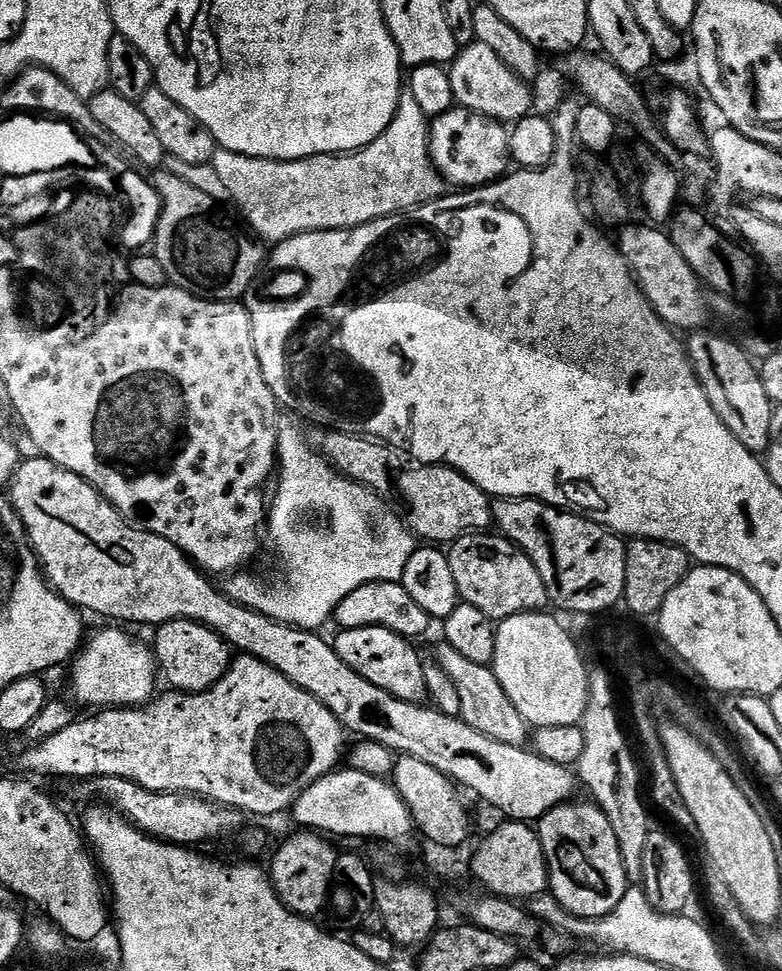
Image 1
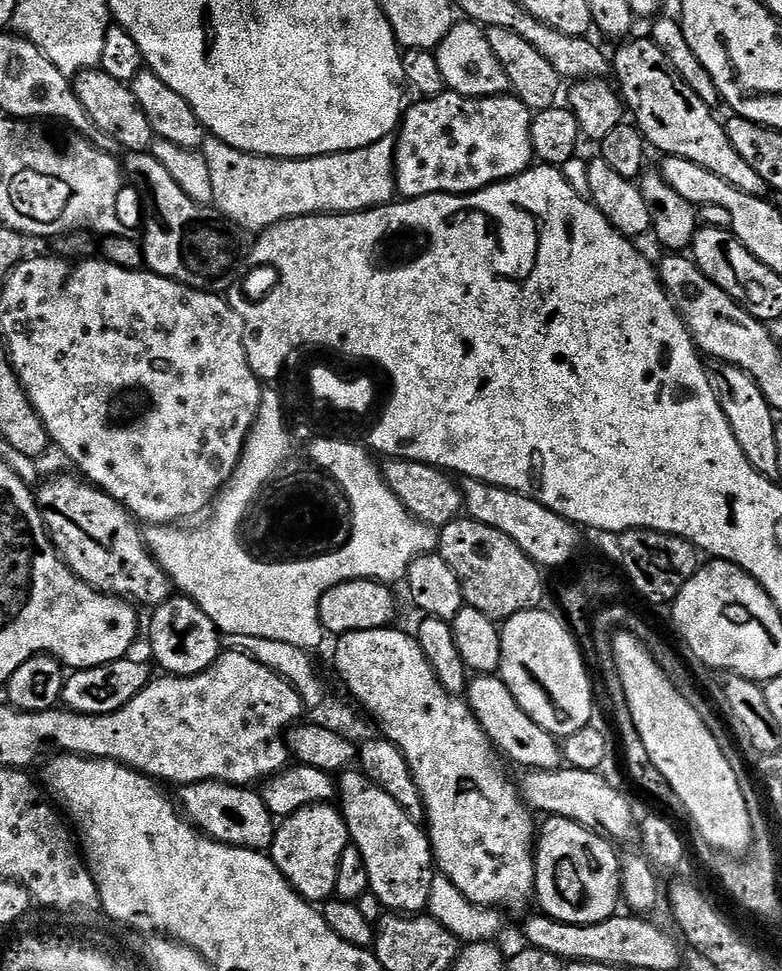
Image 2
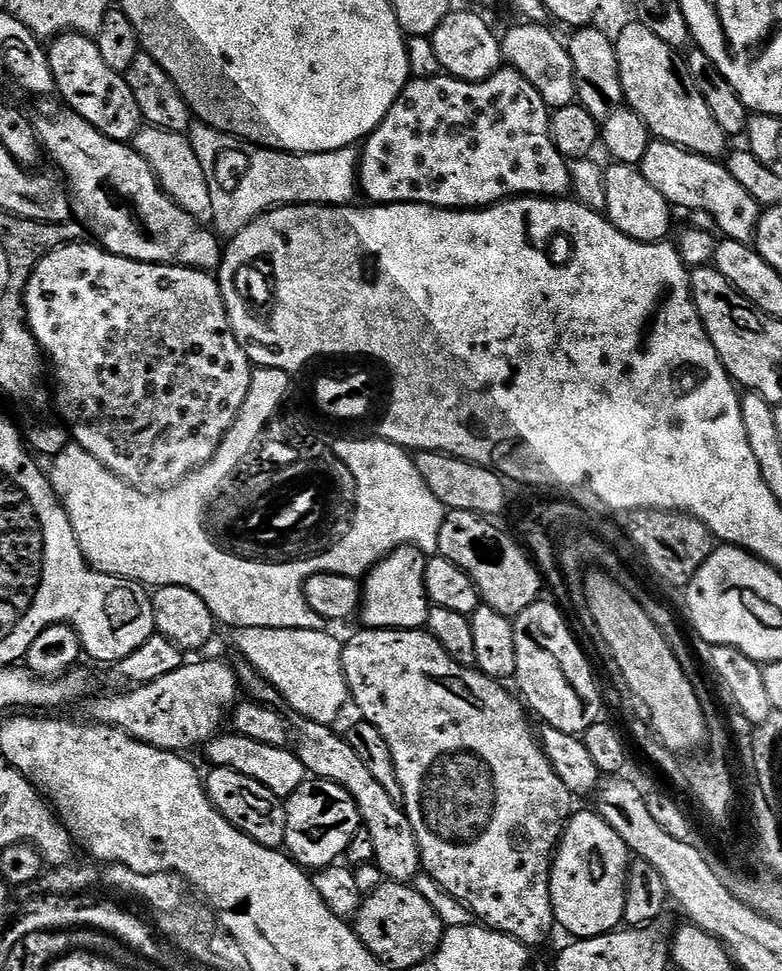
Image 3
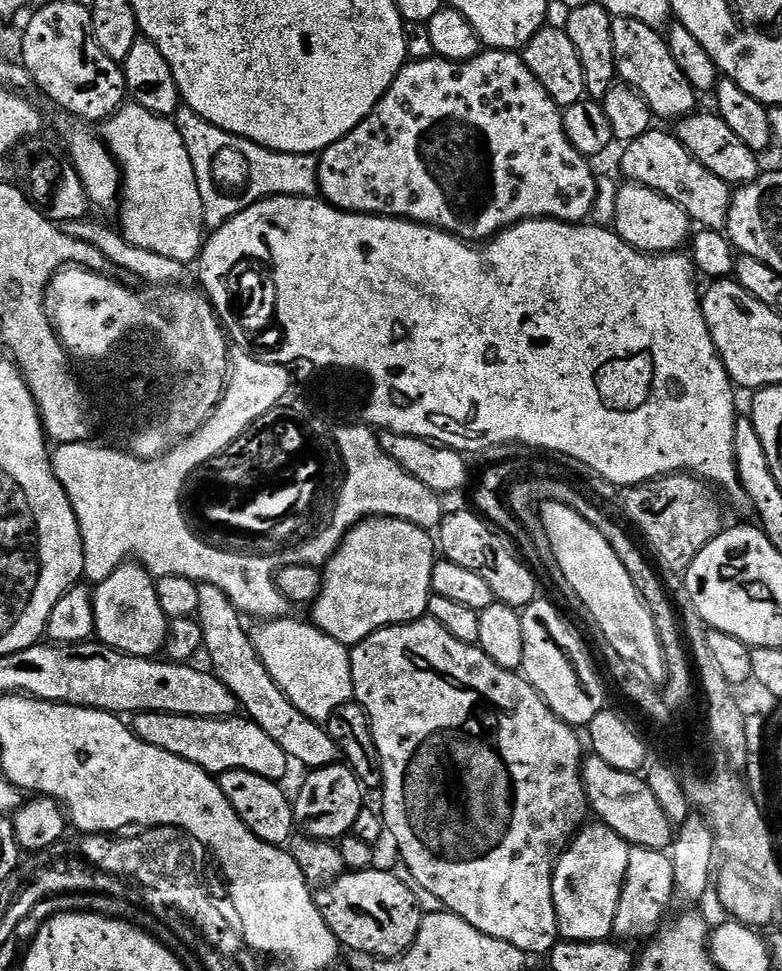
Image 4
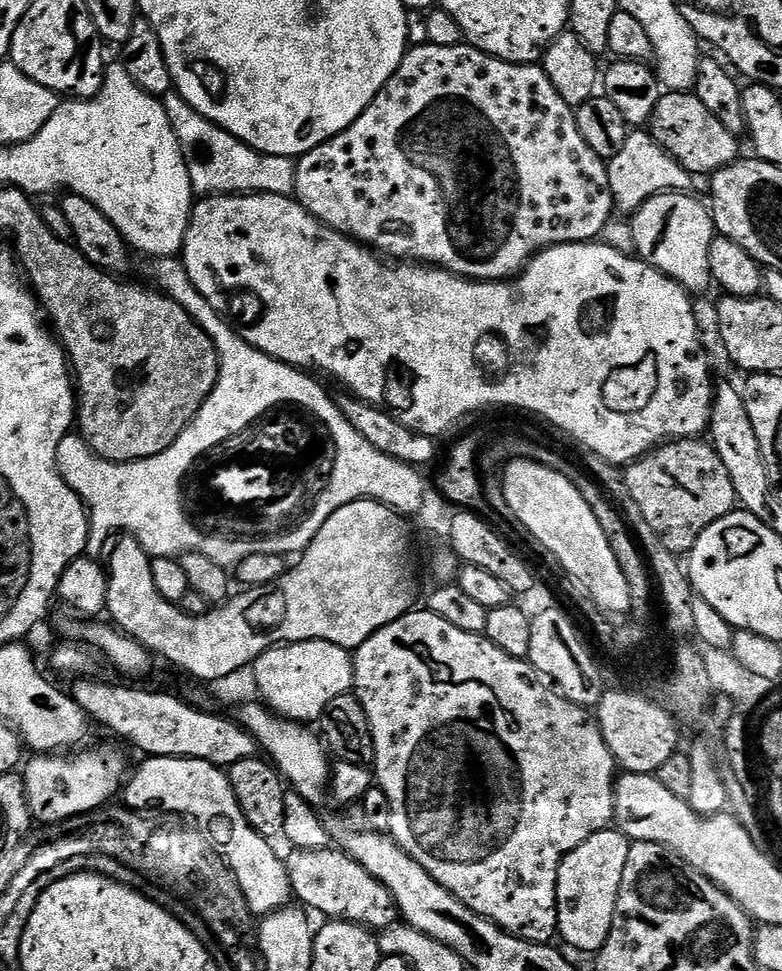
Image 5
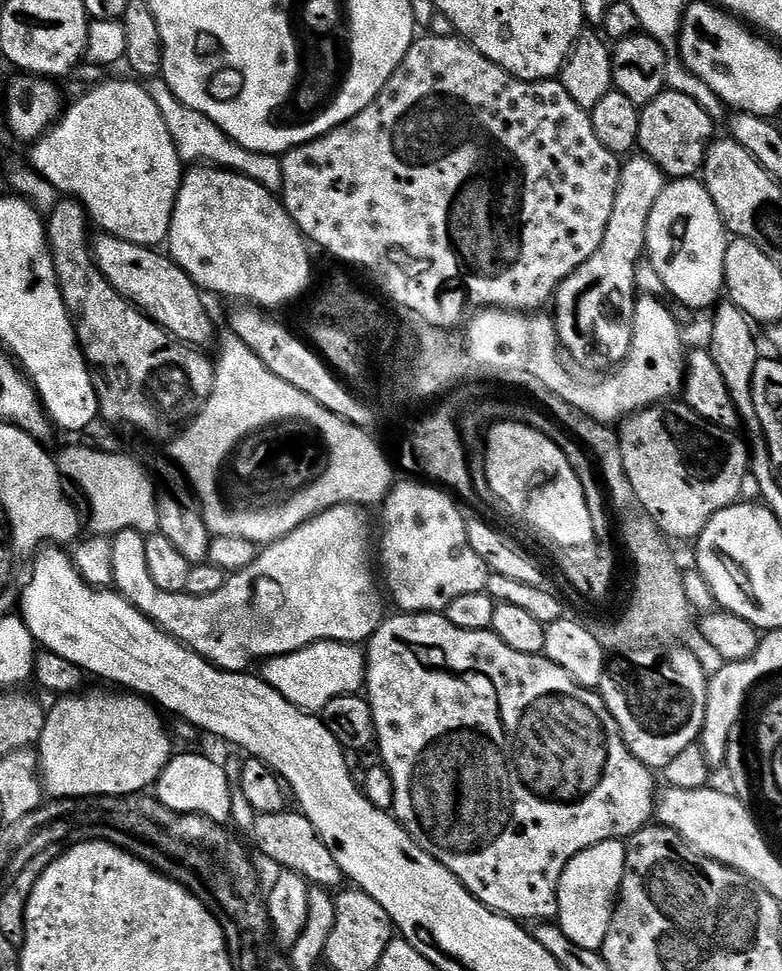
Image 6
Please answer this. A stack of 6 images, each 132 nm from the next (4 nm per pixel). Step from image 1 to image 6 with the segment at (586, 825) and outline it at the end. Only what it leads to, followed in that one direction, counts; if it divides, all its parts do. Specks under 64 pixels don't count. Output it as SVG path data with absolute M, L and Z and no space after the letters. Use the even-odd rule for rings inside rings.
M622 840L598 842L582 850L569 862L560 875L560 885L556 888L556 920L570 942L583 946L585 950L600 952L603 949L625 870L626 844Z

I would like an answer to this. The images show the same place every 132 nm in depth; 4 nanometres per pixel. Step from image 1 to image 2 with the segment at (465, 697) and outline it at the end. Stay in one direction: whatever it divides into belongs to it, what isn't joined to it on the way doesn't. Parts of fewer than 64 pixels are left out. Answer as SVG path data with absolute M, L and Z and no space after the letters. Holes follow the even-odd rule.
M476 674L471 677L466 699L473 712L480 720L480 725L498 745L499 751L509 761L521 764L521 769L537 772L551 772L562 764L562 744L555 736L551 736L510 694L510 690L496 674Z

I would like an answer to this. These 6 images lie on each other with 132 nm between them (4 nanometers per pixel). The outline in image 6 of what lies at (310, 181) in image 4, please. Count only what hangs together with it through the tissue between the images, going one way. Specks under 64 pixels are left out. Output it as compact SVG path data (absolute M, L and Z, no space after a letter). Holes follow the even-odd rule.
M152 78L147 81L146 87L150 98L154 98L154 106L166 121L166 130L170 130L170 138L174 138L174 146L178 150L181 161L188 166L204 165L227 168L230 172L237 172L239 176L250 178L258 182L266 190L279 193L284 186L280 156L271 156L269 152L255 152L246 150L238 142L234 142L222 131L214 121L206 118L198 110L186 106L170 90L170 86L162 78Z

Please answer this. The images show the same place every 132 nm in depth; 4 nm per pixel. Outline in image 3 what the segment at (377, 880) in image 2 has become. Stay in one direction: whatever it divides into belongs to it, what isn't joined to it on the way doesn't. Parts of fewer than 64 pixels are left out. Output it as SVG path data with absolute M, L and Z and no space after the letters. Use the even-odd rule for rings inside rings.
M296 716L294 720L294 751L302 762L305 773L313 777L336 782L345 788L354 798L360 811L362 827L370 830L370 842L374 842L374 863L380 868L381 874L389 881L412 882L422 872L418 842L414 838L414 830L410 826L408 816L403 807L382 785L370 775L370 770L354 754L354 749L343 735L336 733L335 727L307 720L305 716Z

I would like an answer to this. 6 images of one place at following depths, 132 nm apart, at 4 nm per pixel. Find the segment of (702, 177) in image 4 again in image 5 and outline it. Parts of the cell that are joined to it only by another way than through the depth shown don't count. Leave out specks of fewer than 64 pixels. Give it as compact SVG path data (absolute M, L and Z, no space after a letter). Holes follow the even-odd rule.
M647 130L629 131L626 146L612 160L607 161L608 185L612 191L612 202L617 213L635 214L650 197L661 196L663 192L688 190L694 184L694 178L678 163L658 142L654 142L652 133Z

